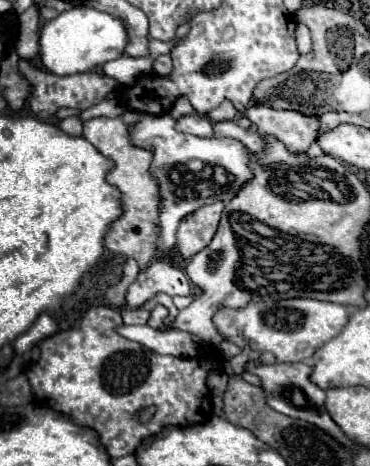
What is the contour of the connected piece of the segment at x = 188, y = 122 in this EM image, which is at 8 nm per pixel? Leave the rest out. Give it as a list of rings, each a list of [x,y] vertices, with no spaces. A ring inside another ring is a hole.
[[[197,114],[181,116],[175,122],[175,128],[185,134],[195,134],[195,136],[205,136],[205,138],[213,136],[213,124],[205,116],[197,116]]]

